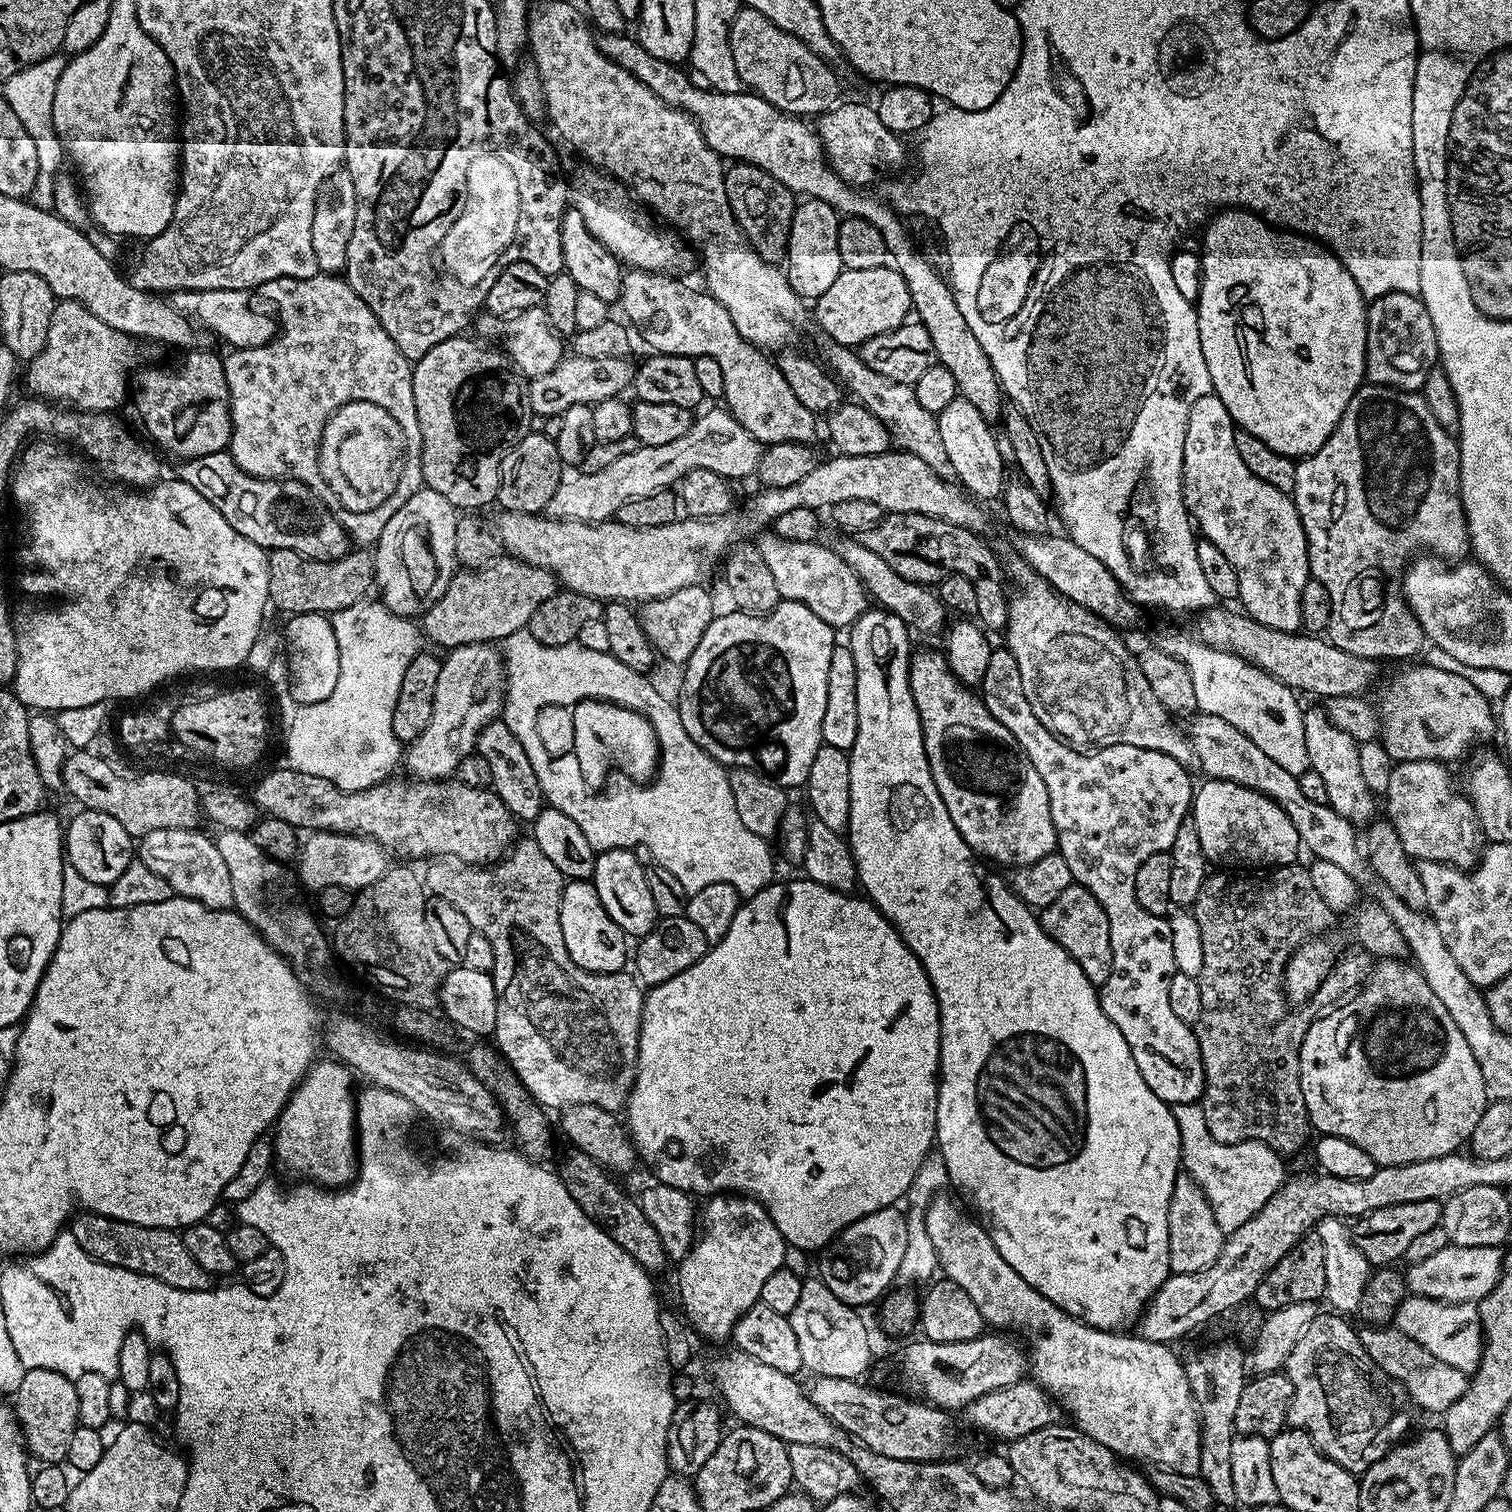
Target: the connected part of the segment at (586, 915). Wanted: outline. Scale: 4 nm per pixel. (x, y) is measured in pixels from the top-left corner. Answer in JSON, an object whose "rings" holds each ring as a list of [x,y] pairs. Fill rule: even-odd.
{"rings":[[[568,880],[562,890],[560,903],[562,938],[570,958],[587,972],[622,972],[630,960],[630,940],[623,930],[606,914],[602,898],[591,880]]]}

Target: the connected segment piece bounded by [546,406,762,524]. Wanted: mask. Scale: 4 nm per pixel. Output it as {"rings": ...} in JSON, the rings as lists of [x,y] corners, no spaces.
{"rings":[[[712,406],[709,412],[701,411],[693,419],[690,430],[674,442],[664,446],[642,446],[634,454],[622,454],[606,466],[606,470],[580,472],[561,479],[554,498],[550,498],[547,515],[558,520],[581,520],[587,524],[598,524],[615,517],[618,506],[630,498],[642,498],[642,494],[654,494],[663,488],[672,488],[690,470],[714,470],[714,474],[729,482],[756,476],[760,464],[762,445],[753,438],[750,430],[742,426],[727,407]]]}

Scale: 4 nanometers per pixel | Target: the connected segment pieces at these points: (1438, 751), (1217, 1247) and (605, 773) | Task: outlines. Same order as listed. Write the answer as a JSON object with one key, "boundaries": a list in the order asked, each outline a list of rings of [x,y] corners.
{"boundaries":[[[[1409,663],[1407,666],[1404,667],[1408,667],[1409,668],[1404,668],[1401,670],[1401,672],[1396,672],[1393,674],[1392,677],[1389,678],[1388,681],[1385,682],[1384,685],[1381,686],[1380,688],[1380,700],[1378,699],[1378,711],[1380,714],[1380,735],[1379,735],[1379,739],[1382,741],[1384,749],[1386,750],[1386,754],[1390,754],[1390,758],[1392,759],[1392,761],[1394,762],[1422,762],[1423,760],[1438,760],[1441,762],[1449,762],[1448,760],[1456,760],[1459,758],[1460,755],[1463,754],[1464,751],[1467,750],[1468,747],[1471,746],[1472,743],[1475,742],[1475,740],[1488,740],[1491,738],[1491,736],[1493,735],[1494,737],[1497,735],[1498,732],[1498,716],[1497,713],[1494,711],[1494,704],[1491,704],[1490,701],[1487,700],[1486,697],[1484,697],[1484,692],[1482,689],[1479,688],[1478,685],[1475,684],[1474,681],[1472,680],[1467,680],[1466,677],[1463,676],[1463,674],[1465,675],[1465,673],[1463,671],[1460,672],[1451,672],[1450,669],[1448,668],[1439,668],[1438,665],[1436,664],[1412,664]]],[[[1189,1174],[1177,1176],[1174,1182],[1170,1210],[1168,1211],[1168,1229],[1170,1230],[1168,1267],[1173,1273],[1190,1274],[1206,1270],[1216,1261],[1224,1245],[1226,1233],[1215,1220],[1211,1202],[1195,1178]]],[[[596,698],[596,702],[583,702],[583,707],[576,711],[573,740],[588,776],[588,780],[582,780],[586,796],[600,798],[594,784],[601,783],[613,772],[632,776],[635,784],[649,784],[660,769],[660,747],[650,721],[637,712],[624,711],[610,702],[600,702],[600,698]]]]}

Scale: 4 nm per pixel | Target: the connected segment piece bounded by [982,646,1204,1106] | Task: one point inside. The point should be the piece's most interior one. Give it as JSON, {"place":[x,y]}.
{"place":[1112,807]}

